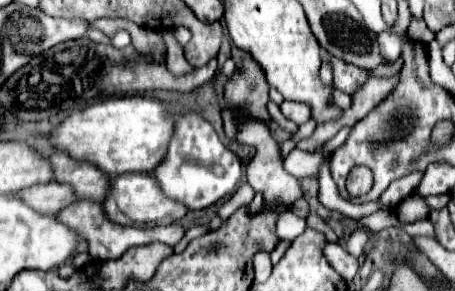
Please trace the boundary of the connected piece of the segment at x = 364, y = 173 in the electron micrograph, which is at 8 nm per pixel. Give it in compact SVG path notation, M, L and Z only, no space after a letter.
M354 167L350 171L350 175L348 175L346 187L348 187L348 193L354 195L354 197L368 193L370 187L372 187L372 173L370 173L370 169L368 167Z

